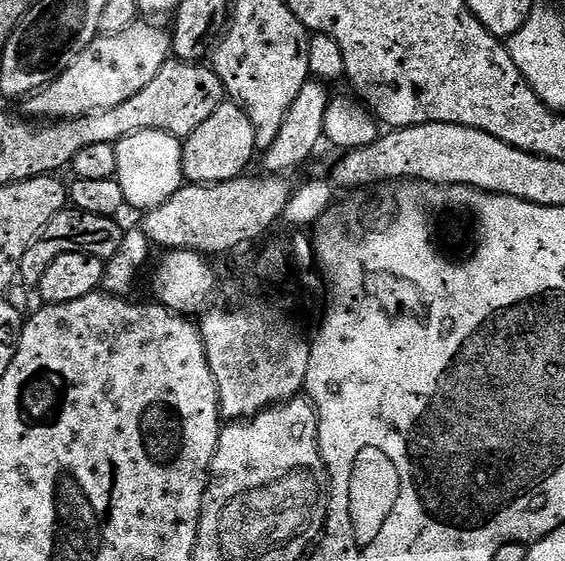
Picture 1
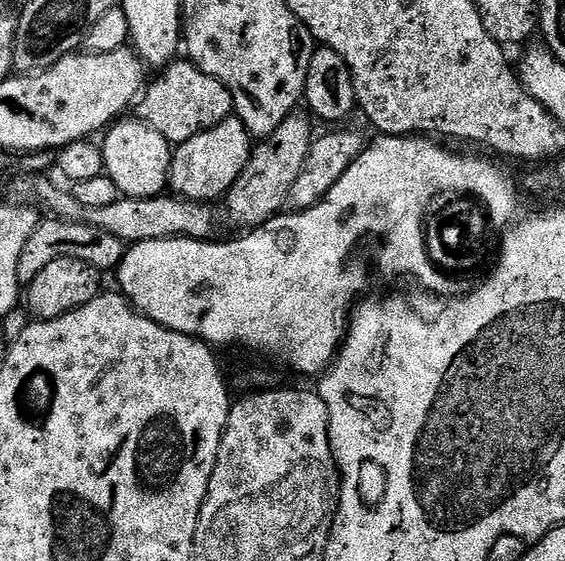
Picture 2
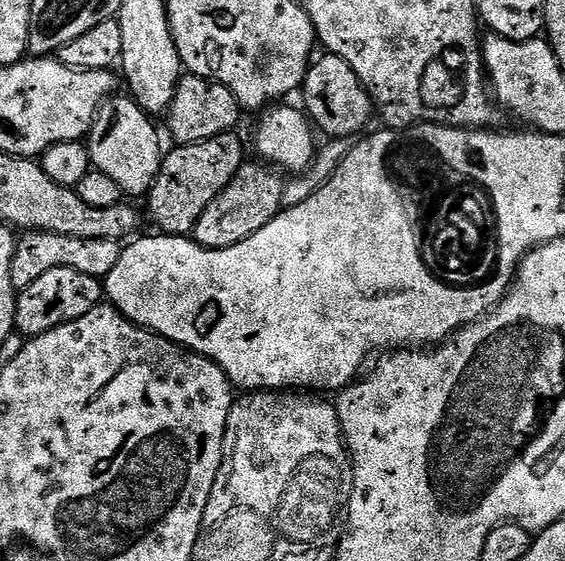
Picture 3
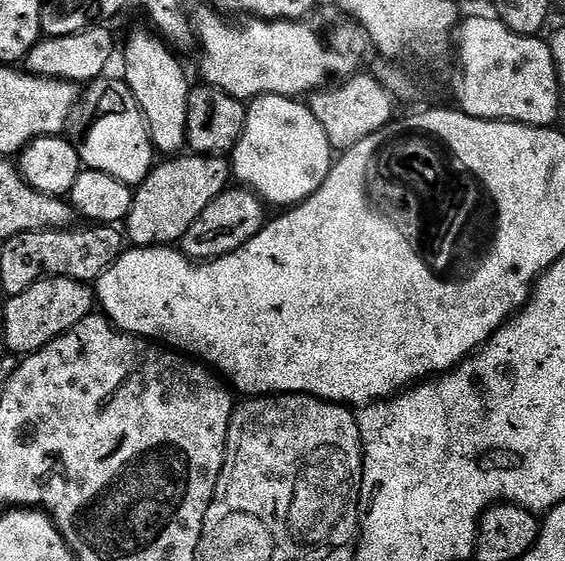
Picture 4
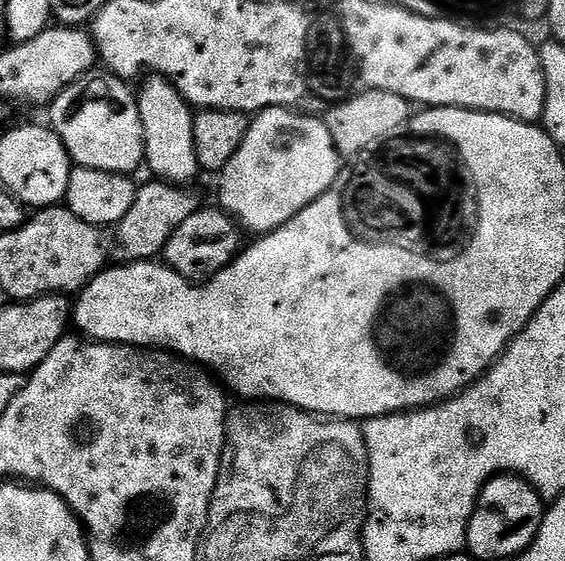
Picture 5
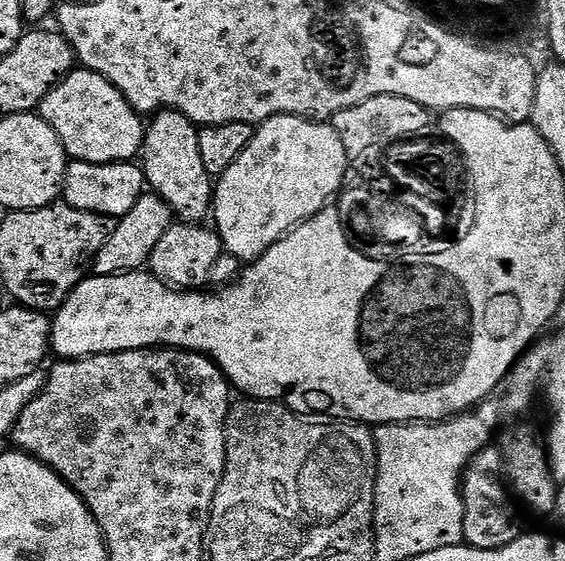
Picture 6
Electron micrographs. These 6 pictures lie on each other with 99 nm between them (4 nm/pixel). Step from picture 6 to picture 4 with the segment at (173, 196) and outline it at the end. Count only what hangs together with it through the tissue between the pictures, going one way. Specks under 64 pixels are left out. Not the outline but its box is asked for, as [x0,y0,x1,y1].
[122,32,190,154]

